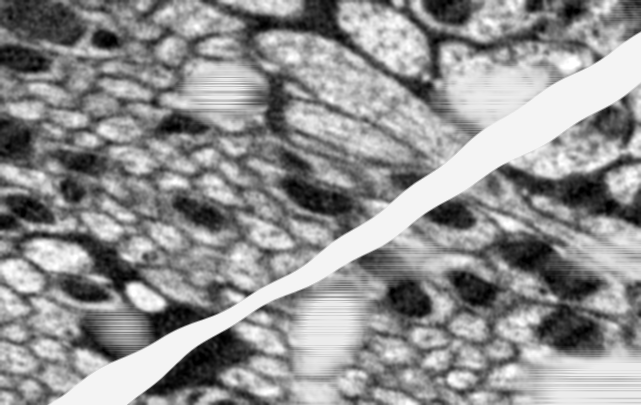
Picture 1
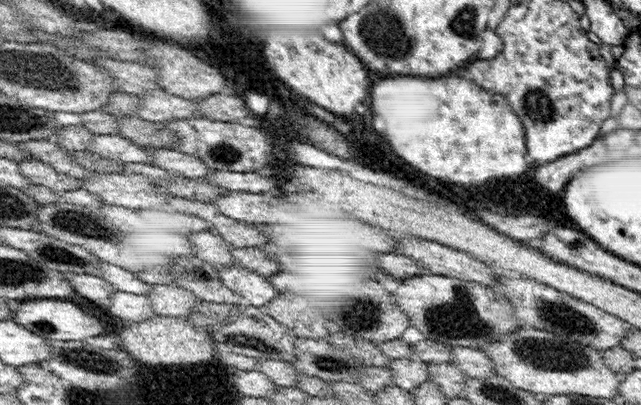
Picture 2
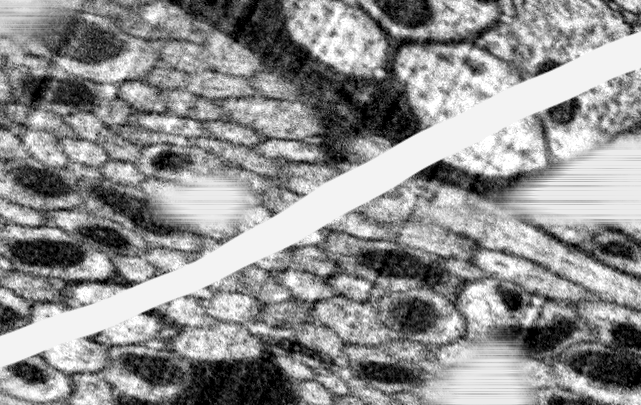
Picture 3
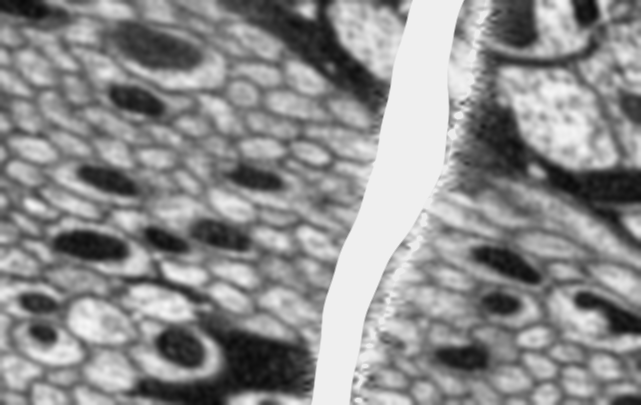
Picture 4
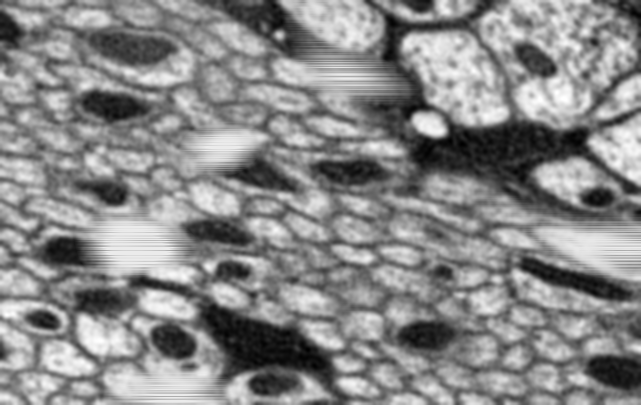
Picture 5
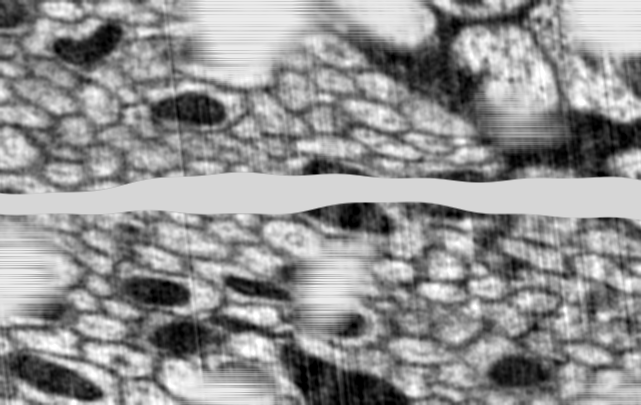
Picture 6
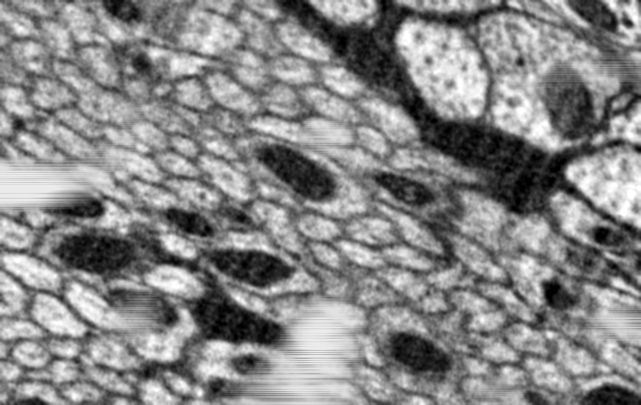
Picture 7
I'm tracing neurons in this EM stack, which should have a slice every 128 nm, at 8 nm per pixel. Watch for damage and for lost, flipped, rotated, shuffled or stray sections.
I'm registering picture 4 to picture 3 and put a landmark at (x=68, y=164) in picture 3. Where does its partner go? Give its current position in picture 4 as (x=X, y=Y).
(x=118, y=162)

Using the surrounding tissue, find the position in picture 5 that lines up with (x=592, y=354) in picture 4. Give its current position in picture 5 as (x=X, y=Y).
(x=540, y=316)

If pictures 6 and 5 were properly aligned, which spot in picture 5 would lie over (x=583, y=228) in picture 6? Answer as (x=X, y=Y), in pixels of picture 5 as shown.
(x=517, y=198)

